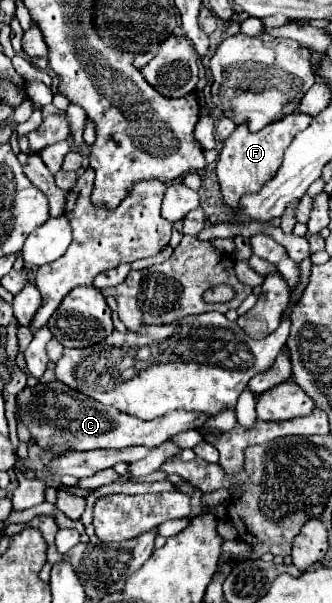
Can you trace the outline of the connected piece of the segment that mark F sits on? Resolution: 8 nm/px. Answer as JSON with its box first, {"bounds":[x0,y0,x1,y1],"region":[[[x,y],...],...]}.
{"bounds":[216,113,312,209],"region":[[[290,113],[266,127],[262,127],[260,131],[252,133],[248,129],[246,123],[240,123],[234,133],[224,141],[224,147],[220,151],[218,157],[218,165],[216,165],[216,173],[218,173],[218,181],[220,181],[220,191],[224,195],[224,201],[230,209],[238,207],[238,201],[242,195],[246,193],[256,193],[268,179],[272,179],[278,171],[278,167],[282,165],[282,155],[286,151],[286,147],[292,143],[292,137],[306,129],[310,125],[312,117],[302,115],[302,113]]]}

